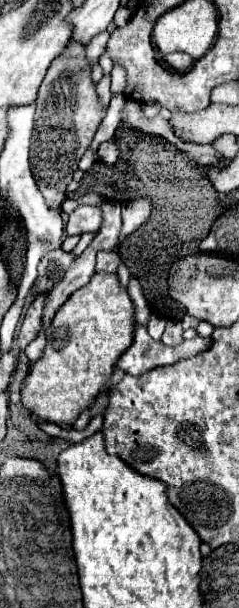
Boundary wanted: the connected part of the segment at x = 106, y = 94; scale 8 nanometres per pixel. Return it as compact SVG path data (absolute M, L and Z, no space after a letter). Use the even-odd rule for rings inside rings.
M102 77L102 81L98 83L96 91L100 95L100 103L106 107L110 103L110 97L112 97L112 93L110 93L110 77Z

